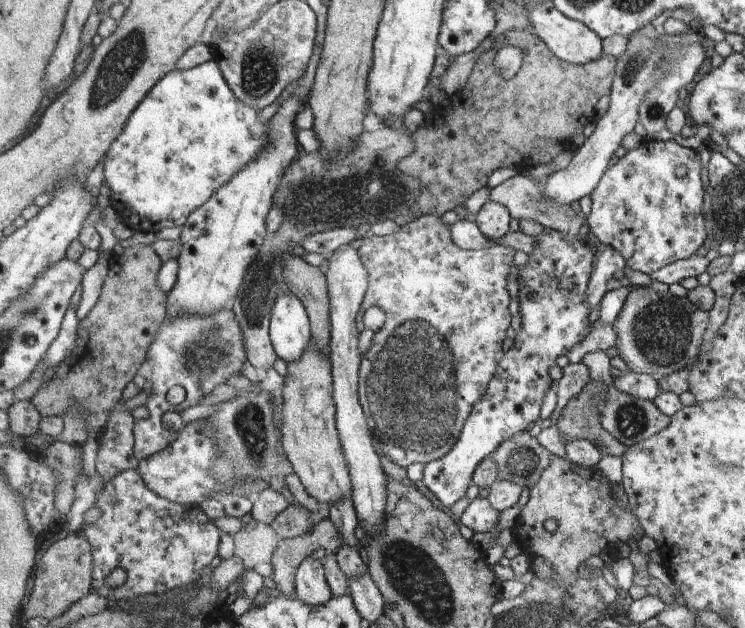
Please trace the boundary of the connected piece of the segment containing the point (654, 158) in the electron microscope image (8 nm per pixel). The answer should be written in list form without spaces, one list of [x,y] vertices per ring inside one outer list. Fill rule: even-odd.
[[[673,139],[667,141],[657,140],[644,140],[640,147],[631,149],[623,157],[621,157],[614,165],[607,169],[607,172],[603,175],[598,187],[591,194],[591,211],[588,217],[588,225],[590,228],[589,235],[593,238],[593,241],[598,241],[601,247],[613,246],[613,248],[619,250],[619,252],[625,257],[627,267],[640,273],[652,275],[654,272],[677,262],[678,260],[688,259],[690,256],[695,255],[695,252],[703,246],[705,238],[707,238],[708,232],[706,229],[706,218],[703,214],[703,164],[701,164],[701,156],[697,149],[687,148],[687,146],[681,146],[679,142],[675,142]],[[679,166],[686,166],[687,174],[683,177],[677,176],[677,168]]]

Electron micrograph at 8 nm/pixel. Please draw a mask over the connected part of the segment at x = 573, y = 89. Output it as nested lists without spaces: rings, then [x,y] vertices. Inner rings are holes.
[[[507,31],[505,35],[495,38],[491,48],[477,60],[477,68],[471,76],[471,82],[454,96],[451,101],[450,115],[439,124],[427,124],[427,128],[413,133],[416,140],[416,152],[403,159],[398,168],[411,176],[422,180],[422,192],[415,206],[417,218],[423,214],[439,214],[451,212],[459,205],[467,204],[479,188],[487,186],[492,173],[500,168],[515,167],[522,171],[534,169],[538,165],[547,165],[562,153],[573,148],[576,136],[582,128],[587,128],[595,116],[599,116],[599,100],[612,93],[616,77],[617,58],[603,55],[601,59],[586,65],[574,65],[561,60],[538,35],[525,31]],[[513,45],[525,51],[523,68],[518,76],[505,79],[496,67],[496,54],[505,46]]]

